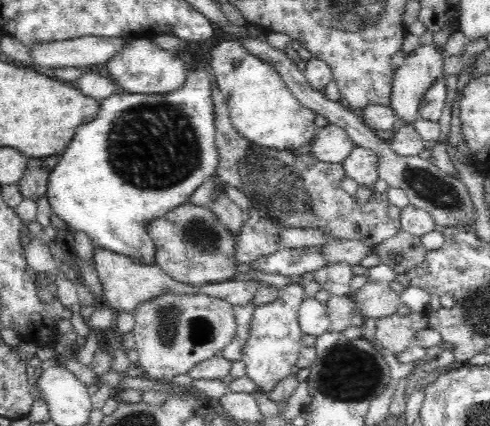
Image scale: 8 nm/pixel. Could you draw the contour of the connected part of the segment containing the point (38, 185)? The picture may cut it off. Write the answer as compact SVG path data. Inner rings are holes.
M61 154L52 155L51 158L46 159L29 159L24 176L17 184L23 199L36 201L45 196L50 173L60 157Z

